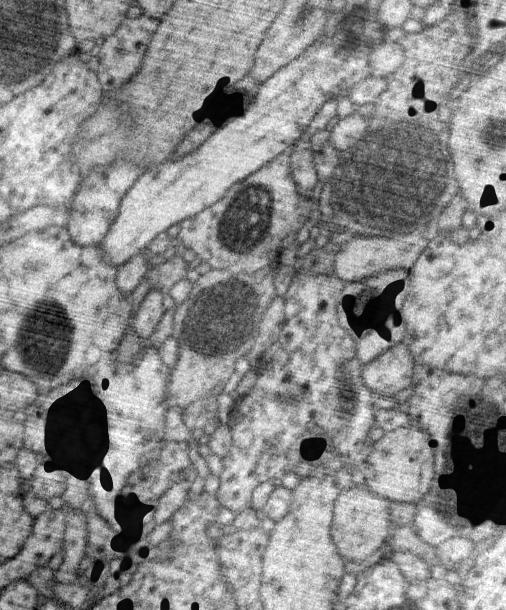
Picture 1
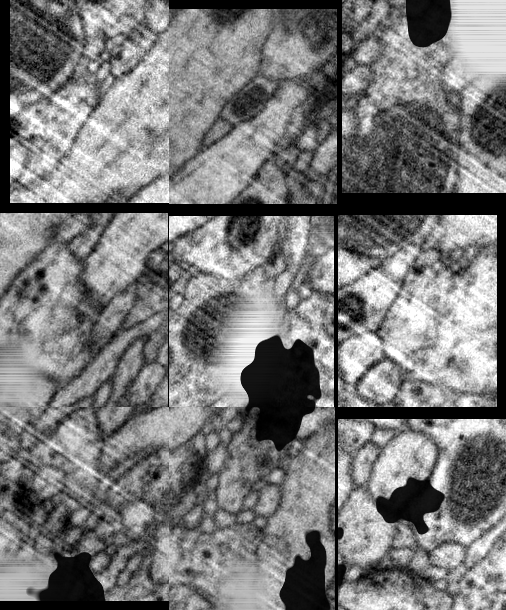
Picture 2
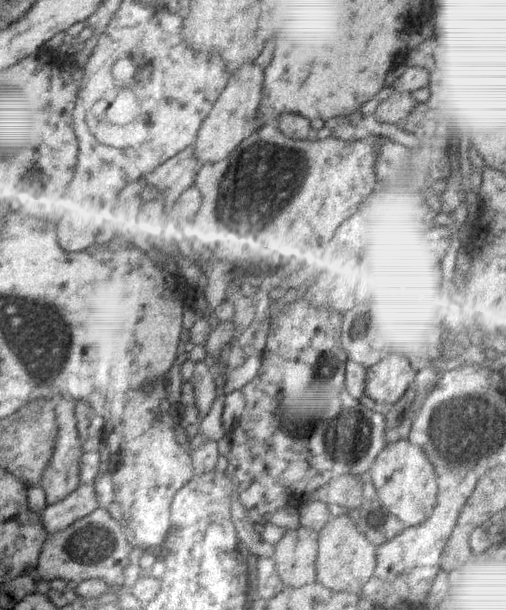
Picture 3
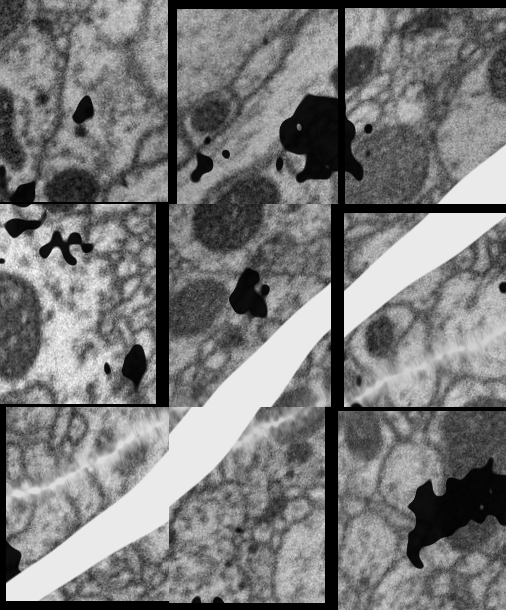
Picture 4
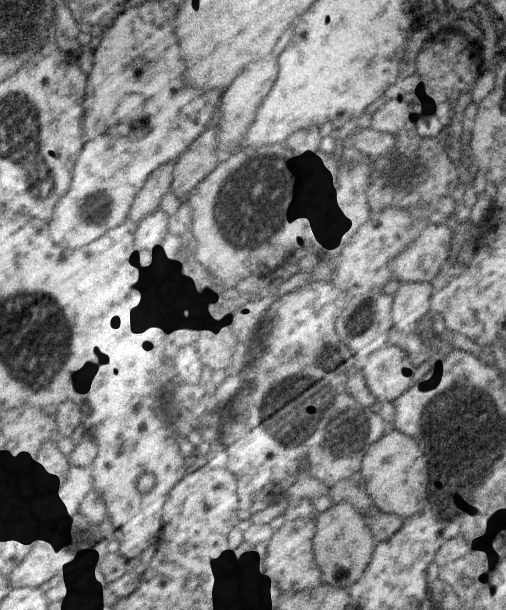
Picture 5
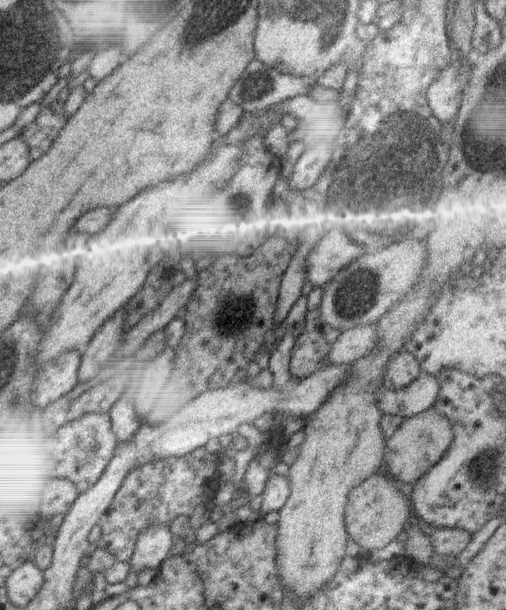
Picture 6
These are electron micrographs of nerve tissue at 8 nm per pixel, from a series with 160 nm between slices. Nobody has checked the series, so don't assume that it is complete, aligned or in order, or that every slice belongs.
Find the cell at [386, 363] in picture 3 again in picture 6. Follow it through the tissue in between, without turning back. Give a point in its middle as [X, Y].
[404, 369]

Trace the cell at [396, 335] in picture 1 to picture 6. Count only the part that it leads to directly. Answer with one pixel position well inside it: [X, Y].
[354, 344]

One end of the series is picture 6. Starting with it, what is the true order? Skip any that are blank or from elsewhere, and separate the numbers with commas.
6, 2, 1, 4, 5, 3

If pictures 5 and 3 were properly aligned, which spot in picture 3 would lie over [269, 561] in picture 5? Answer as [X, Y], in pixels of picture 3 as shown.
[278, 563]

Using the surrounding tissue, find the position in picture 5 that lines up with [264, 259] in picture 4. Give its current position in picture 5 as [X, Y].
[285, 265]

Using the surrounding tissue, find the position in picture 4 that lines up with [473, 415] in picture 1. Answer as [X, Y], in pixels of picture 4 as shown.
[486, 424]

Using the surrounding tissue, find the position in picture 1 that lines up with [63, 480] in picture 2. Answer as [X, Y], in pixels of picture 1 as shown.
[63, 489]

